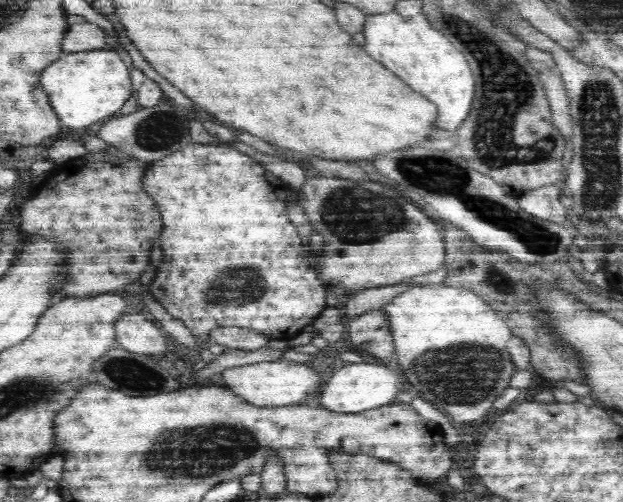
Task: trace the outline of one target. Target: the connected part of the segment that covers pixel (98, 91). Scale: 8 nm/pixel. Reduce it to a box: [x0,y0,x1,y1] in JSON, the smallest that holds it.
[39,49,134,129]

